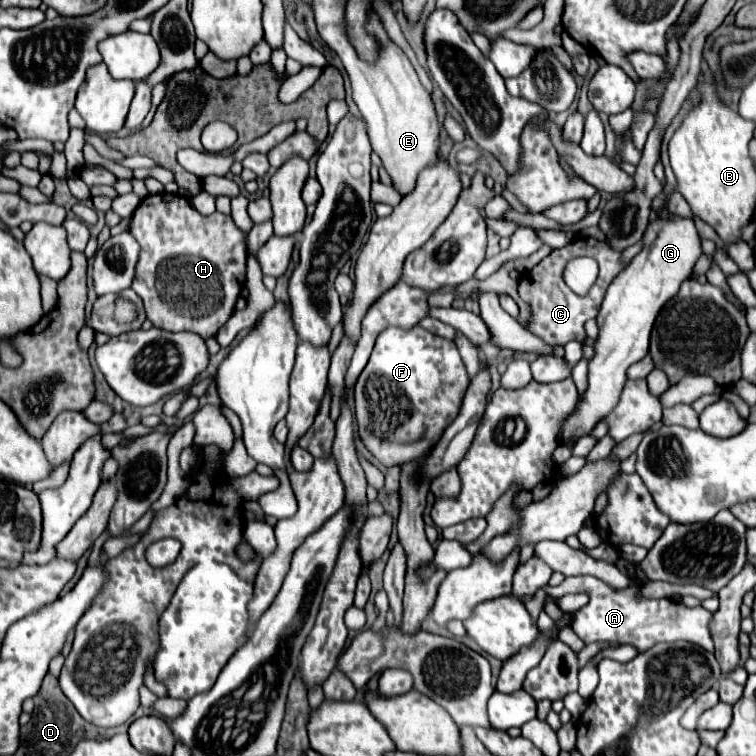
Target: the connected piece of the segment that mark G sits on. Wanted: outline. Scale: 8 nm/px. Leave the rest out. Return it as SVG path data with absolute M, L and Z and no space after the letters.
M671 216L669 222L657 218L647 226L645 248L629 262L629 268L625 268L607 288L607 296L597 316L601 332L595 344L597 354L593 360L589 360L589 386L583 400L579 402L581 406L573 410L563 424L563 442L571 436L587 436L593 426L605 414L609 414L609 410L615 408L627 378L627 368L639 362L649 352L649 334L659 310L669 298L679 292L681 282L691 276L701 252L703 250L699 244L699 234L691 218Z

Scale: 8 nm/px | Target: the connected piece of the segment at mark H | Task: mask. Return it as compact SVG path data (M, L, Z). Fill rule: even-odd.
M161 192L161 194L149 194L141 200L139 208L131 216L129 232L141 246L137 272L131 288L141 296L145 304L145 314L153 322L153 326L169 332L181 332L181 330L195 332L205 340L215 336L217 330L233 314L237 296L241 294L245 282L247 250L243 234L233 224L233 218L221 212L203 216L191 206L189 198L181 194Z

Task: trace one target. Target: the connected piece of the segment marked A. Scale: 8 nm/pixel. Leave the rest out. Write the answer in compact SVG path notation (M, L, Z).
M581 576L581 578L565 578L559 586L547 588L549 596L561 594L575 594L575 592L589 592L589 604L575 612L573 618L573 632L585 642L609 642L609 644L631 644L641 652L649 650L657 642L677 642L687 640L697 646L707 648L713 652L713 640L709 634L709 622L713 614L703 606L687 608L675 600L645 600L641 598L641 586L631 580L631 584L623 590L615 590L613 586L597 580L595 576Z

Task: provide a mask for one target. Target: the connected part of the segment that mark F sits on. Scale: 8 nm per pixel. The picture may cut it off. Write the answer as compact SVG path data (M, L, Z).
M391 326L383 330L375 342L365 370L355 384L355 416L363 444L385 466L403 464L421 456L423 452L429 452L441 438L443 430L455 420L465 396L467 382L469 376L451 340L435 336L421 326L413 326L409 330Z

